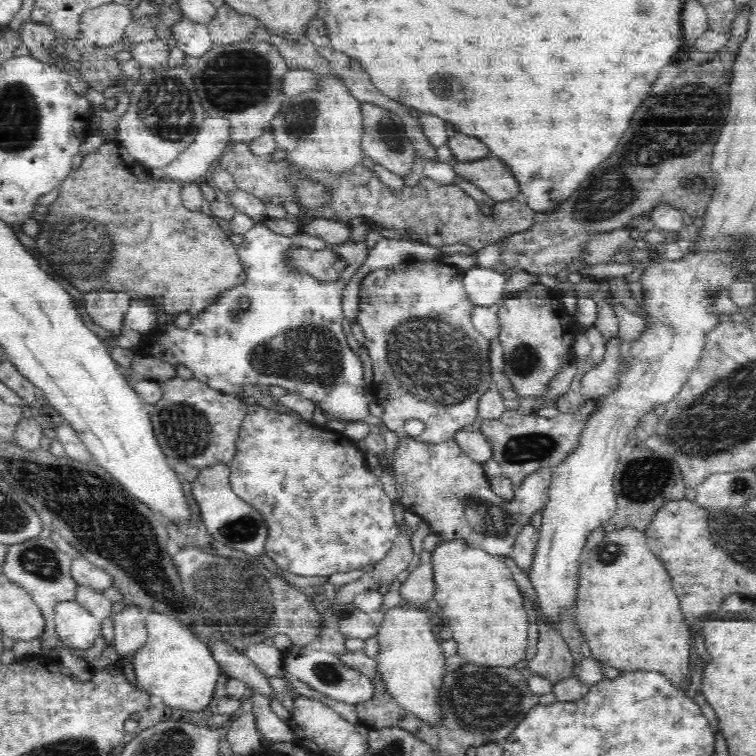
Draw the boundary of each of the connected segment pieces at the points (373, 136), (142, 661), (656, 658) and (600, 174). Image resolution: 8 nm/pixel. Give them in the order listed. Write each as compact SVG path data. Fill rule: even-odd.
M362 103L362 142L361 147L370 160L381 164L400 178L406 178L412 170L416 151L410 139L406 136L403 119L400 115L386 107L376 106L375 103Z
M157 612L146 613L145 627L148 633L147 641L142 648L139 648L131 656L134 666L135 685L151 696L159 697L168 707L193 712L208 709L211 702L214 702L213 698L217 685L223 679L220 665L216 662L210 648L206 644L202 644L198 638L194 638L188 632L188 628L182 624L182 621L170 618L170 616L165 614Z
M624 527L620 530L613 531L612 533L605 533L604 538L594 547L590 547L588 554L584 555L580 560L579 566L579 592L575 596L574 609L571 611L572 617L575 619L578 630L583 634L583 637L588 643L591 657L599 660L606 668L614 667L615 669L626 672L652 672L664 673L669 681L680 689L684 680L688 678L688 662L690 662L690 630L682 618L682 612L680 612L680 604L678 604L678 598L674 596L674 590L672 590L671 577L667 573L666 567L663 565L662 559L659 559L655 553L647 545L648 537L645 532L638 530L637 528Z
M750 5L743 6L741 9L734 10L735 15L733 19L733 25L731 26L730 35L727 44L720 49L717 53L717 57L712 61L701 62L700 65L688 64L684 67L684 71L680 73L680 76L672 82L672 88L666 90L664 94L658 94L658 96L652 96L648 98L648 102L644 102L644 106L640 106L640 110L636 112L636 118L632 118L632 130L628 130L628 134L624 134L624 142L620 142L620 146L616 148L616 154L612 154L612 158L604 160L598 168L594 169L588 177L586 177L582 184L574 191L566 202L563 202L554 211L541 211L535 214L535 224L530 229L523 231L522 233L514 233L508 235L507 246L503 249L501 262L506 264L510 268L510 272L520 270L527 271L532 275L550 275L557 276L561 270L568 267L573 259L578 258L585 247L588 245L588 240L591 238L591 234L610 232L616 229L629 228L630 221L636 216L648 215L651 210L660 205L670 205L680 209L682 212L687 212L692 218L698 218L698 216L704 216L706 212L706 206L711 201L714 190L714 178L710 173L711 159L706 160L712 156L712 148L714 148L714 142L718 140L720 132L722 132L722 126L724 126L725 115L728 112L728 106L730 104L730 86L733 76L733 62L736 60L736 56L739 54L740 46L747 37L749 29L749 10ZM668 126L721 126L720 128L668 128Z

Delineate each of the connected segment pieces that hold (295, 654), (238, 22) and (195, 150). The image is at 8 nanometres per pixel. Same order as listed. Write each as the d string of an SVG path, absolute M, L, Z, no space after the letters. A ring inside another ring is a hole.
M332 624L327 625L325 634L322 634L320 638L316 638L312 644L297 649L293 648L294 651L284 656L285 670L298 680L307 683L314 690L318 690L320 694L334 700L354 705L366 702L374 694L372 681L362 671L356 670L355 667L350 667L342 661L342 656L348 652L344 647L345 640L346 636L337 632Z
M224 3L206 24L214 47L252 40L252 32L259 26L258 18L238 13L230 3Z
M225 118L204 120L194 142L178 158L159 169L146 168L160 178L173 178L182 184L199 182L209 177L219 156L229 144L230 123Z

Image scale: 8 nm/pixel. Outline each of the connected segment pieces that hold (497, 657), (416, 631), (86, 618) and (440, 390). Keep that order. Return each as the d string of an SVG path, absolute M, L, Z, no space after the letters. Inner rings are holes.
M454 540L438 545L432 552L433 581L435 593L433 600L442 608L446 614L452 638L458 642L458 652L468 662L484 666L506 666L513 667L516 662L524 660L526 652L526 632L528 632L528 612L524 608L523 596L519 586L513 577L510 567L499 555L488 554L487 551L478 547L471 547L462 542Z
M392 606L379 619L376 637L380 643L380 654L376 659L382 678L386 681L386 690L392 698L428 724L438 724L444 718L439 708L439 687L446 672L445 656L439 643L441 638L434 636L428 617L430 613L426 614L416 606Z
M75 600L59 602L54 612L59 642L68 649L90 648L102 631L100 625L104 622Z
M433 260L380 268L363 280L356 322L365 334L364 346L372 358L374 384L378 384L372 397L384 408L381 417L384 426L401 438L406 436L404 424L416 418L425 426L415 437L418 442L440 443L452 439L458 430L469 428L476 420L480 397L493 389L489 340L471 322L475 307L464 288L463 278L463 270Z

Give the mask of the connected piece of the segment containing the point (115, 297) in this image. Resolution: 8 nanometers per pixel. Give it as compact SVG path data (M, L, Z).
M89 291L84 294L90 322L119 335L133 299L124 291Z

